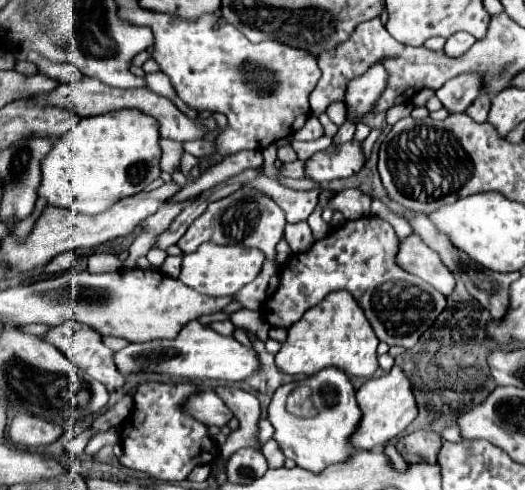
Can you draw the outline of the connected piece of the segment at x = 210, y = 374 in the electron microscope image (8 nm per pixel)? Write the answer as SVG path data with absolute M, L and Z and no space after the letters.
M198 321L186 323L174 339L154 339L150 343L130 343L114 355L114 363L122 375L132 371L168 373L180 381L220 381L236 383L252 377L262 369L262 363L252 347L238 343L230 335L220 335Z

